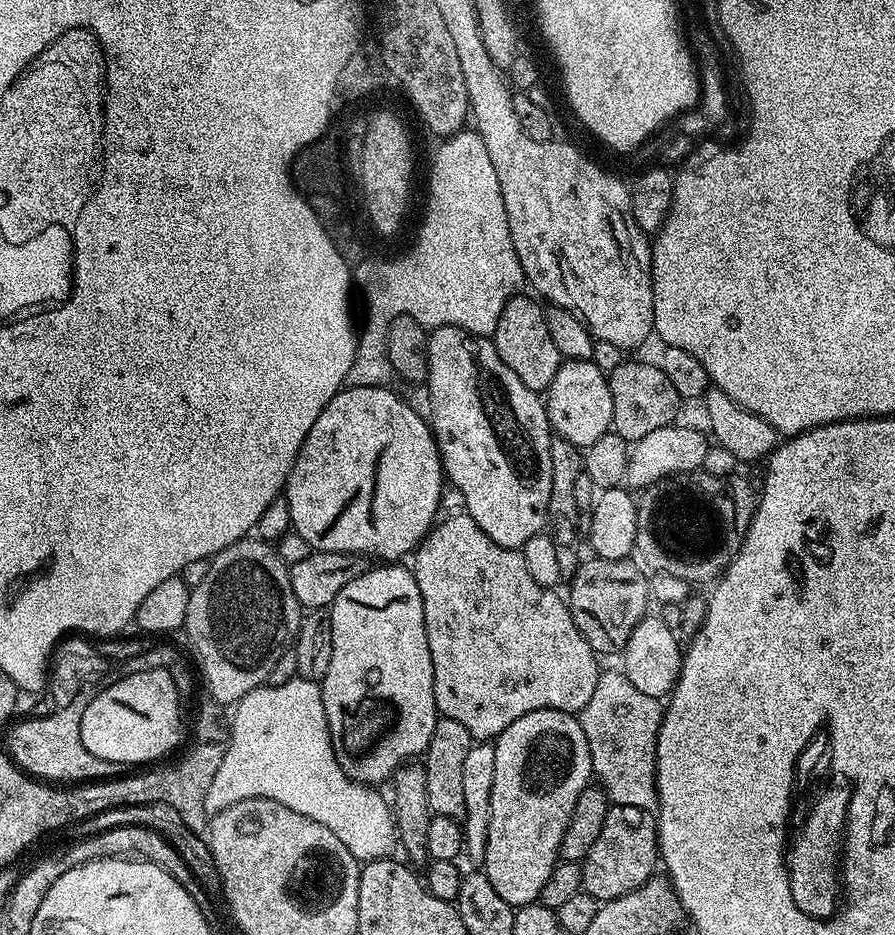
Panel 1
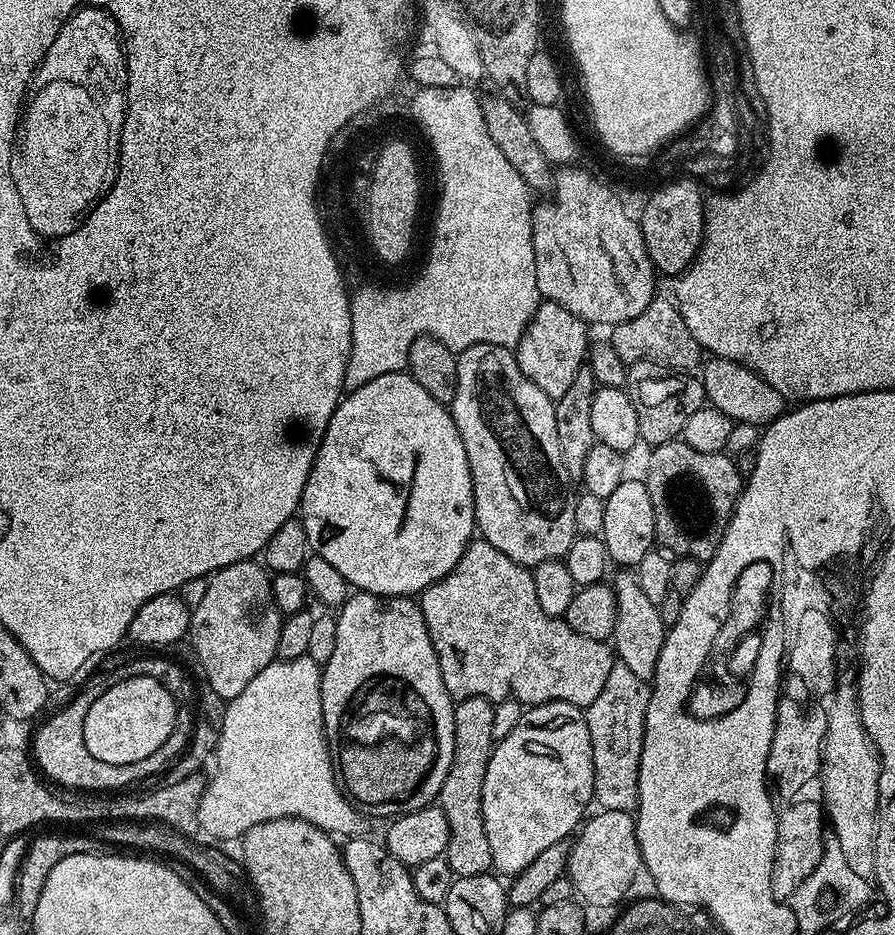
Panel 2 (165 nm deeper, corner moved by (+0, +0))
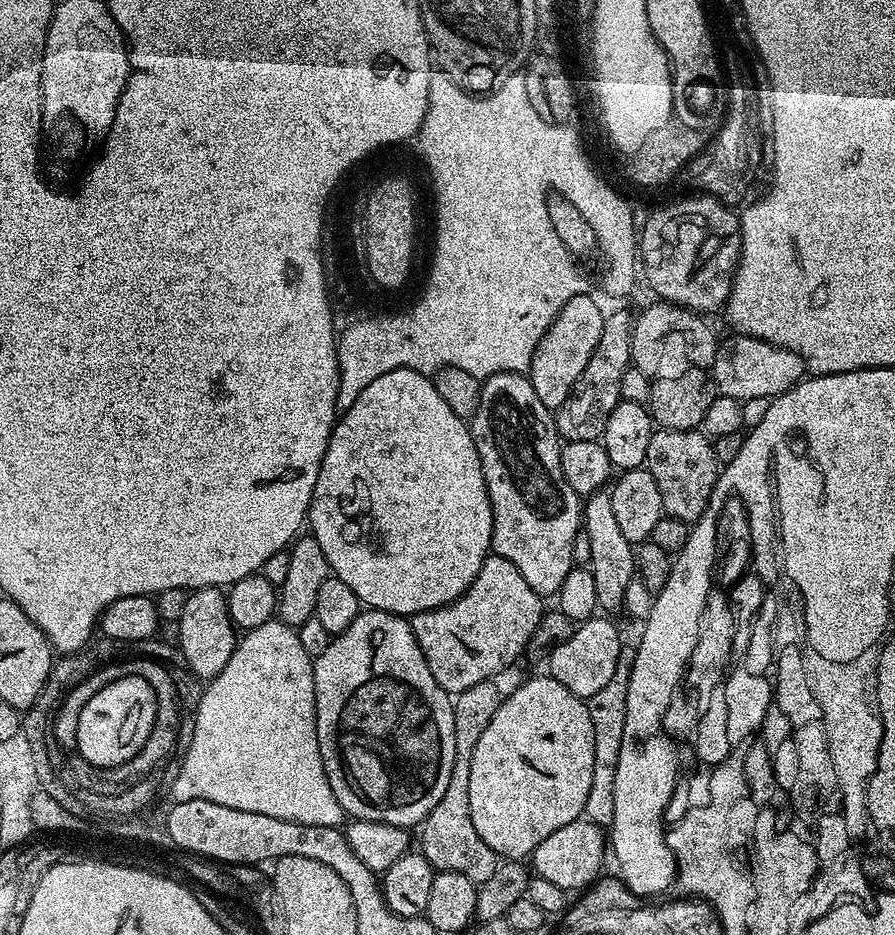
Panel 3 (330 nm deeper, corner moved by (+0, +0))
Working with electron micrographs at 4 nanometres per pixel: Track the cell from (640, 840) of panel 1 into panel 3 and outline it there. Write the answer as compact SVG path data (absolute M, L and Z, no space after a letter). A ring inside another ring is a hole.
M581 818L542 838L542 842L538 842L532 851L530 868L535 875L546 878L546 882L554 882L554 886L562 886L564 892L576 894L593 884L601 875L604 852L606 856L605 829L592 824L587 818Z

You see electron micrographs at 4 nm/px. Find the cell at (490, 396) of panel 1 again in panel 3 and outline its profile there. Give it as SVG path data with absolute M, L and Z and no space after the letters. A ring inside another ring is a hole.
M499 372L481 383L480 401L476 413L471 416L470 427L492 507L491 551L506 558L506 562L514 562L518 574L530 582L530 590L542 598L555 597L574 568L571 550L576 533L582 528L582 497L570 490L570 482L566 482L562 474L562 441L556 434L553 409L547 408L538 394L534 394L534 386L527 375Z

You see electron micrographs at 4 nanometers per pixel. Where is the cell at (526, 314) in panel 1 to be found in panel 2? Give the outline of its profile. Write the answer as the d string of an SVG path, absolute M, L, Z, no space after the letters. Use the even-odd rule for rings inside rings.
M544 300L534 310L514 345L514 355L522 374L538 386L552 401L558 401L574 382L586 360L589 325L579 320L570 310L558 306L552 300Z

